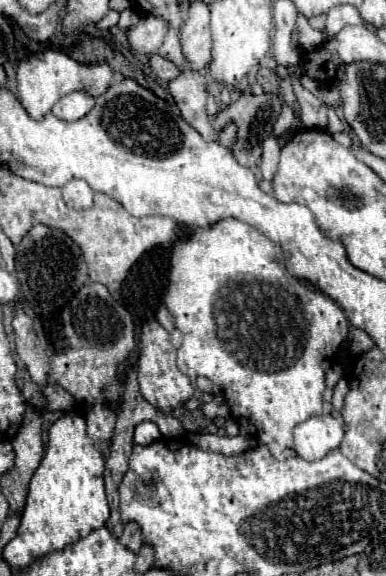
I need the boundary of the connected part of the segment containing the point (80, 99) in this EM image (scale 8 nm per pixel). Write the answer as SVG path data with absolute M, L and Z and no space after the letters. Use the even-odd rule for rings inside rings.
M73 92L73 94L67 94L65 98L61 98L53 106L53 114L59 120L71 122L71 120L83 118L91 108L93 108L93 96L89 96L87 92Z

